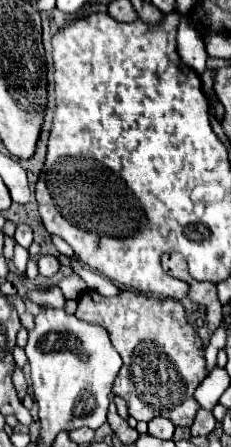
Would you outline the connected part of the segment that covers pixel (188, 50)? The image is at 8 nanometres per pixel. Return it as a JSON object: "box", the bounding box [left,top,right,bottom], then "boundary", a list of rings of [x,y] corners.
{"box":[178,16,208,74],"boundary":[[[184,16],[178,26],[178,54],[186,66],[196,70],[198,74],[204,72],[206,58],[208,58],[208,54],[204,50],[204,40],[200,38],[200,34],[194,28],[190,28],[190,24]]]}

